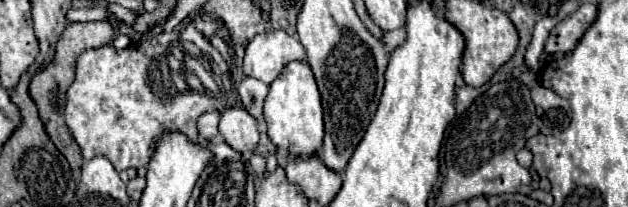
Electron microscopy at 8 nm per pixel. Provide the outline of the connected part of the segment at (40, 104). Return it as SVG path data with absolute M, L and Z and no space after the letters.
M99 20L99 22L73 22L69 24L63 34L59 36L57 40L57 46L55 46L55 60L43 68L41 72L37 72L29 84L29 96L31 100L37 104L37 110L39 110L39 118L51 138L51 142L57 146L57 150L67 158L69 166L73 170L81 170L81 164L83 164L83 156L79 152L79 146L75 142L75 138L71 136L67 124L65 124L65 118L63 118L63 108L65 108L65 94L67 94L67 88L71 86L73 78L75 78L75 60L81 52L89 50L89 48L99 48L99 46L105 46L105 44L111 44L113 42L113 26L107 22L107 20Z

